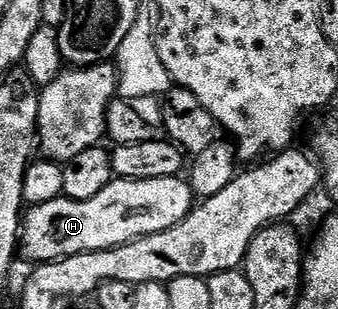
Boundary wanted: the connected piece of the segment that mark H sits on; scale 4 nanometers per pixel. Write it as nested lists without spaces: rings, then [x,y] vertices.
[[[179,176],[148,180],[112,180],[101,194],[88,200],[60,198],[34,205],[22,217],[21,252],[39,264],[50,264],[66,256],[116,248],[134,240],[169,230],[191,213],[197,197],[190,183]]]

